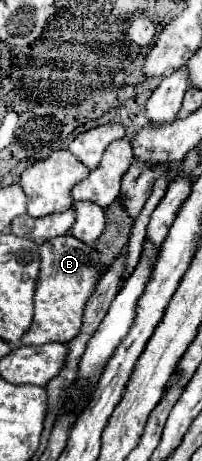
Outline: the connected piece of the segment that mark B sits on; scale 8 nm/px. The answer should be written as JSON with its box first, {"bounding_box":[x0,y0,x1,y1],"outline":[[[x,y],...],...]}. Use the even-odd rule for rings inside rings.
{"bounding_box":[23,233,105,345],"outline":[[[71,233],[63,237],[49,239],[41,245],[41,269],[39,269],[39,287],[35,291],[35,315],[31,331],[23,335],[23,345],[45,345],[53,341],[69,343],[79,335],[85,305],[95,291],[105,265],[95,245],[73,237]]]}

